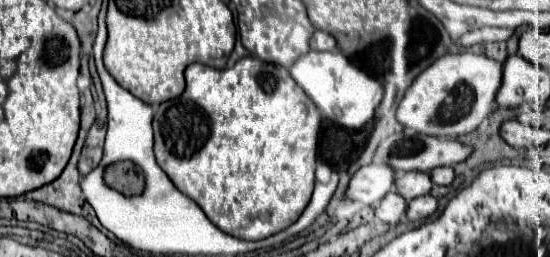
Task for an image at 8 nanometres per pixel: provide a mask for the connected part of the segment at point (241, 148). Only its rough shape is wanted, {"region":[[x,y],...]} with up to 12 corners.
{"region":[[257,56],[191,64],[155,158],[223,232],[307,208],[321,114]]}

